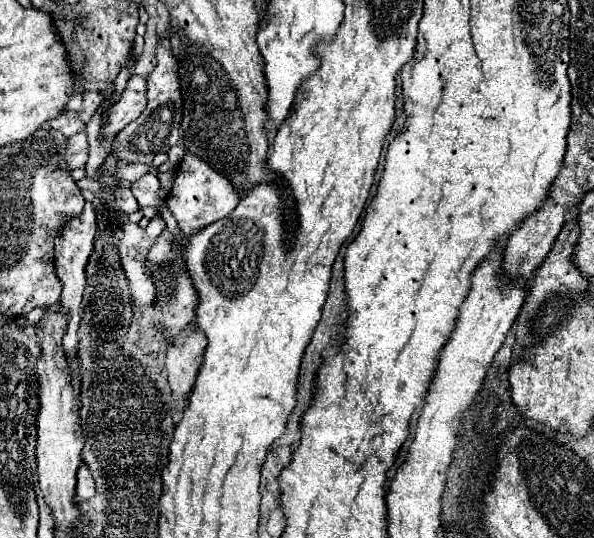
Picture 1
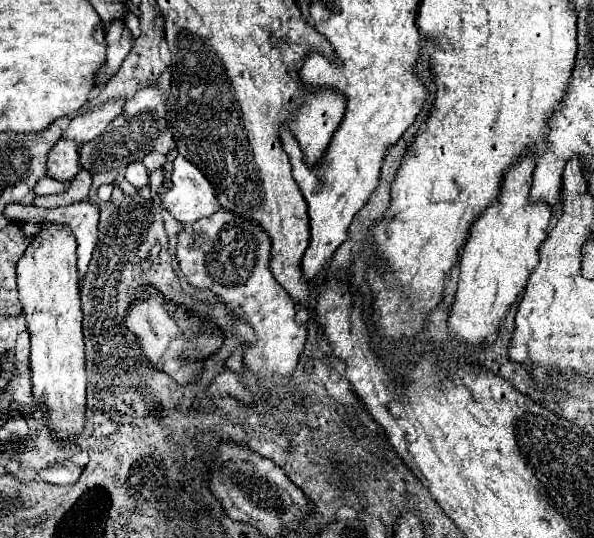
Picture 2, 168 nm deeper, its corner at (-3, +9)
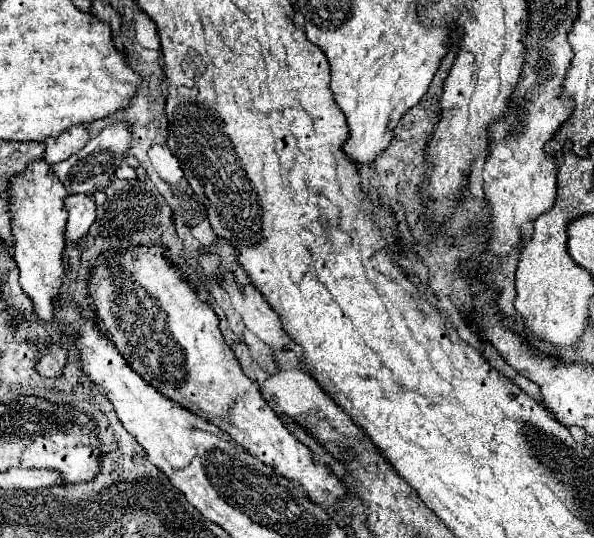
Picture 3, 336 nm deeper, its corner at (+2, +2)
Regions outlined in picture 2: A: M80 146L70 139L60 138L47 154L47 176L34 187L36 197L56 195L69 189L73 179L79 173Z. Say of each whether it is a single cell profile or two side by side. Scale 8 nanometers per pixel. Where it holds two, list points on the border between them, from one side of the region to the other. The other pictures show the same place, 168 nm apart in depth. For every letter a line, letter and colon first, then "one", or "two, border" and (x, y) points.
A: two, border (47, 176), (59, 181), (72, 181)

